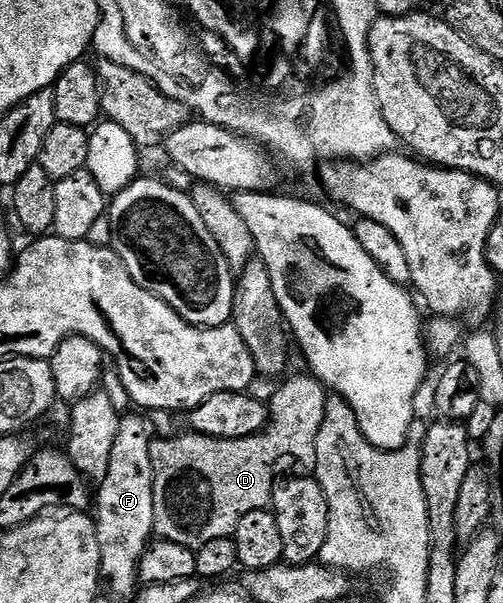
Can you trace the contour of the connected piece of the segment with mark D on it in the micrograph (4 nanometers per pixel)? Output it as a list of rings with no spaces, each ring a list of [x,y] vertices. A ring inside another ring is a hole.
[[[310,375],[304,377],[288,376],[286,380],[278,386],[276,394],[269,402],[269,416],[267,418],[267,428],[264,432],[254,433],[252,437],[242,437],[241,439],[221,439],[220,437],[210,437],[204,433],[187,431],[187,434],[176,435],[166,439],[155,439],[151,442],[151,462],[153,463],[153,515],[155,516],[155,533],[164,541],[172,541],[181,547],[192,551],[200,549],[205,543],[210,543],[212,539],[221,539],[222,537],[231,537],[234,534],[237,523],[249,515],[249,511],[258,509],[267,509],[271,503],[271,492],[275,490],[277,476],[275,477],[275,464],[282,457],[299,457],[299,461],[304,465],[304,470],[314,470],[315,460],[317,459],[317,434],[321,431],[321,423],[325,423],[325,407],[329,390],[327,386],[321,384],[319,380]]]

